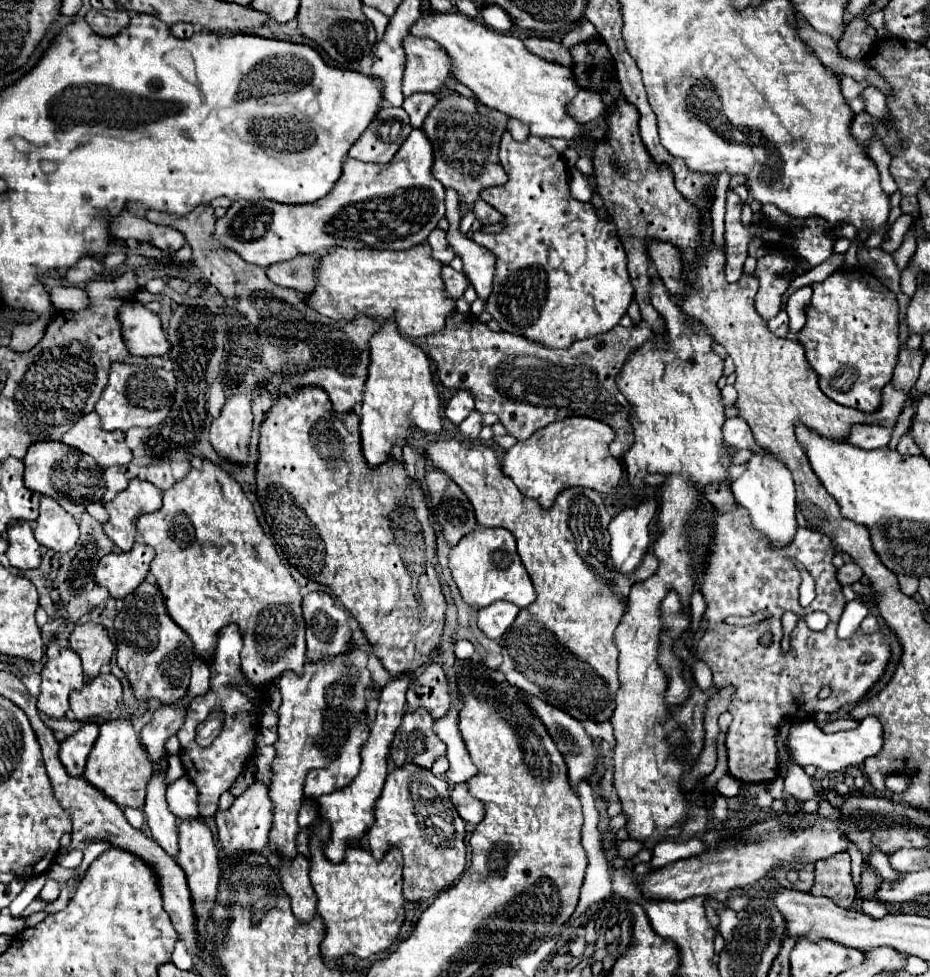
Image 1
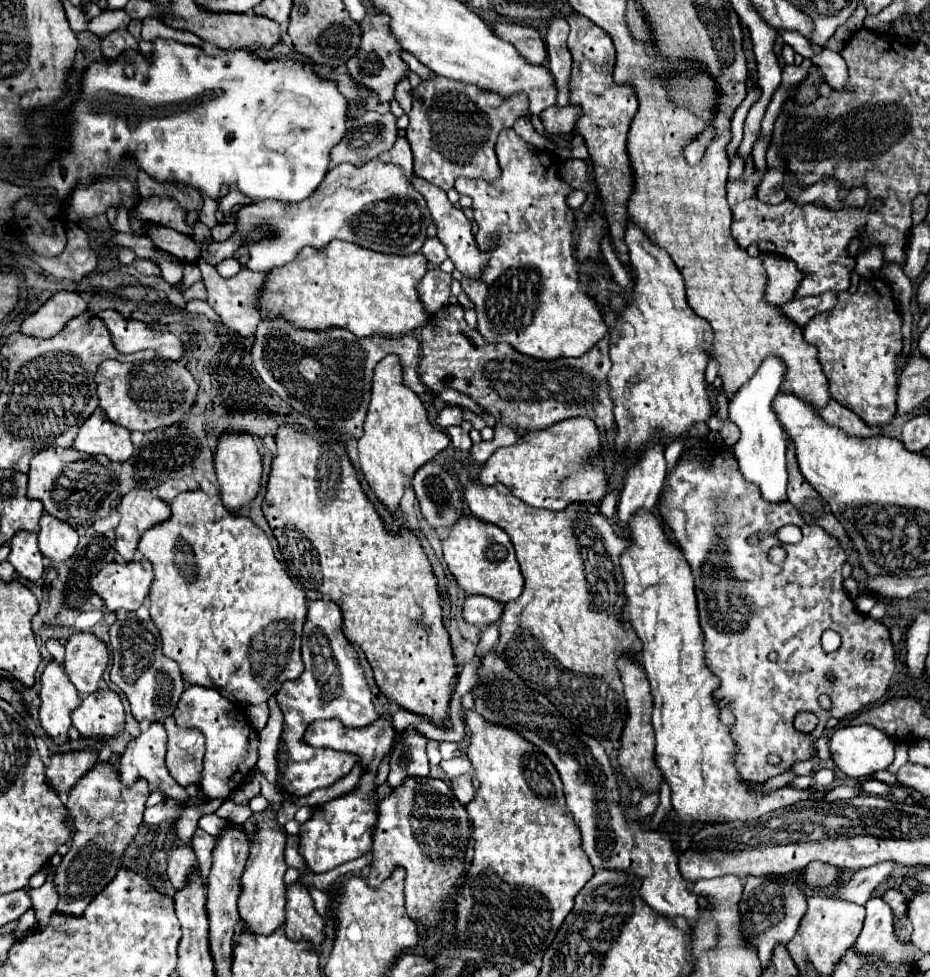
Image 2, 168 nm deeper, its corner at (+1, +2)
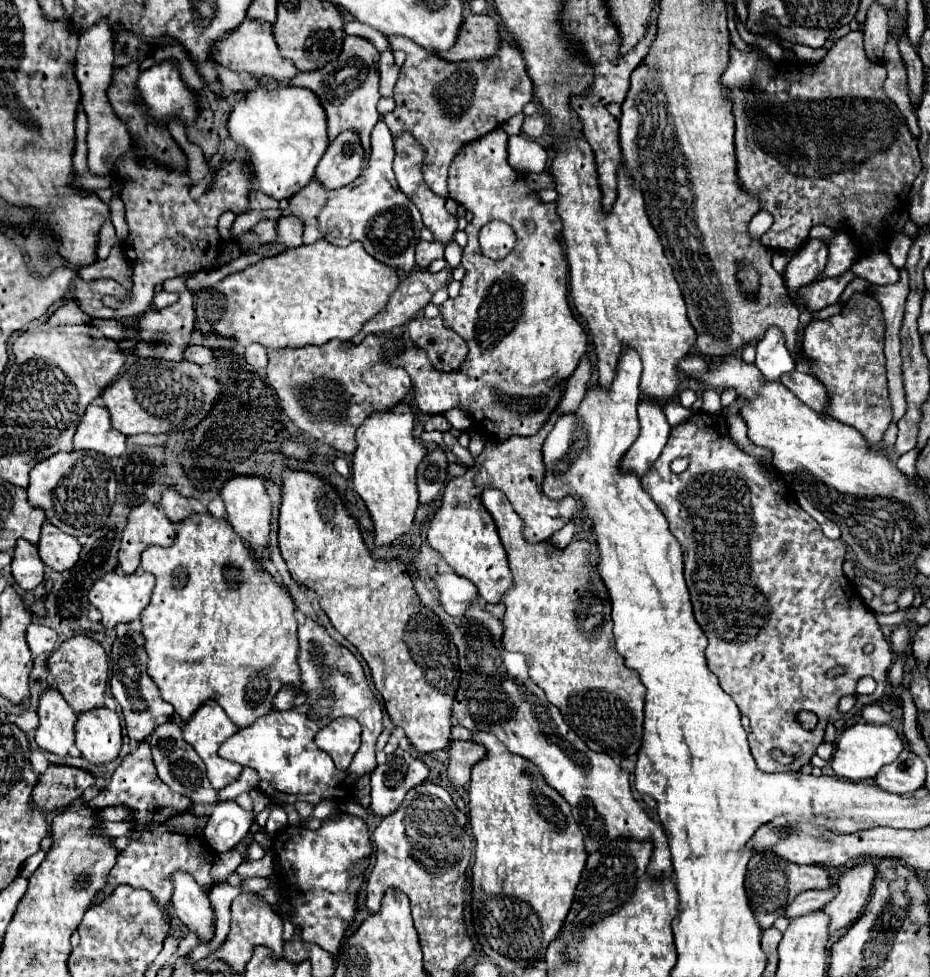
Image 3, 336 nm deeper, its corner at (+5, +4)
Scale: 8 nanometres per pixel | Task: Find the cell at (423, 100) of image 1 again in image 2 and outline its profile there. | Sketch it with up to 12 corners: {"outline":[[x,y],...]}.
{"outline":[[402,78],[396,86],[394,100],[410,112],[410,82]]}

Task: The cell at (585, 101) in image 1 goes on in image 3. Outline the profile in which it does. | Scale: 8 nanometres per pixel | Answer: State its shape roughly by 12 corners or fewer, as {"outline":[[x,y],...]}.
{"outline":[[536,112],[524,120],[524,134],[540,138],[548,126],[548,116]]}

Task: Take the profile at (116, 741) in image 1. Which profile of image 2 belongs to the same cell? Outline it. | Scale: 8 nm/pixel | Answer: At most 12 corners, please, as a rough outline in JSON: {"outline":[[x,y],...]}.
{"outline":[[96,764],[68,792],[56,912],[80,918],[140,830],[148,784]]}

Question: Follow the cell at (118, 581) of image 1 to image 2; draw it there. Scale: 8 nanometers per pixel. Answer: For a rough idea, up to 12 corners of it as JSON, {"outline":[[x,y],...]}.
{"outline":[[110,562],[92,580],[108,612],[144,604],[154,570]]}

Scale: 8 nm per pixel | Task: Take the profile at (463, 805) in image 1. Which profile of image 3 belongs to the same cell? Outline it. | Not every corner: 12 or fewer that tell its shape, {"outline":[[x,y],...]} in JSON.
{"outline":[[454,742],[446,768],[452,786],[468,786],[470,768],[486,750]]}

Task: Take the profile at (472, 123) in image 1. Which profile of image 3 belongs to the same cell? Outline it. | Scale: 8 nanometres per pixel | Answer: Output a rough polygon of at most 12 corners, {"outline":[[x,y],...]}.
{"outline":[[410,40],[384,116],[424,148],[448,196],[456,154],[532,100],[514,44],[498,60],[446,62]]}

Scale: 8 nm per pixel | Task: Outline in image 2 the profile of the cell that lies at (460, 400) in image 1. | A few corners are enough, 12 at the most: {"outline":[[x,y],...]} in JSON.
{"outline":[[444,408],[436,424],[440,428],[458,426],[462,412],[458,408]]}

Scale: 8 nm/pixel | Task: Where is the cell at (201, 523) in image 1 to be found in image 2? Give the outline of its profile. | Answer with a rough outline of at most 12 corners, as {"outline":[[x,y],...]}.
{"outline":[[202,490],[146,530],[188,684],[266,702],[304,670],[304,590]]}

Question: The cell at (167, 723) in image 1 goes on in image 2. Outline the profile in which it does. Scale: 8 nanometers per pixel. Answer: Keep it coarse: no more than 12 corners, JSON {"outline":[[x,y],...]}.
{"outline":[[160,722],[134,738],[120,758],[120,782],[144,778],[150,792],[188,802],[166,768]]}

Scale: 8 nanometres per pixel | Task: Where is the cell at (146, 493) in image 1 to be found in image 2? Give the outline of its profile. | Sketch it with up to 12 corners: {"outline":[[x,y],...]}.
{"outline":[[148,490],[120,502],[116,550],[136,558],[138,540],[170,518],[170,506]]}

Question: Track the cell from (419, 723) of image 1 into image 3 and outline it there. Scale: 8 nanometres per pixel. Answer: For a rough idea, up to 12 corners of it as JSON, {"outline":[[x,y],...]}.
{"outline":[[388,756],[372,772],[370,810],[388,816],[428,778],[414,756]]}

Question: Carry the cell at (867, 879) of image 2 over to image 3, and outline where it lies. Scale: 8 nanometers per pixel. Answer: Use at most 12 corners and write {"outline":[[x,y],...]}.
{"outline":[[838,884],[826,890],[808,890],[794,898],[786,910],[788,918],[826,906],[836,894]]}

